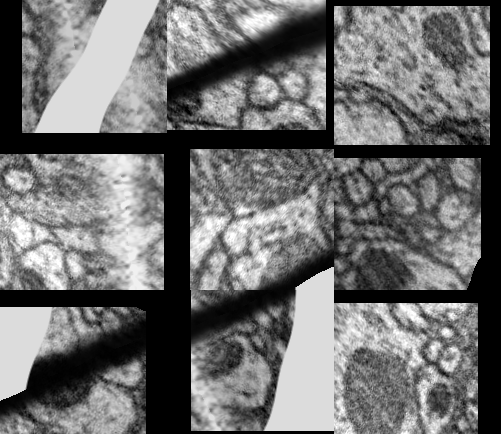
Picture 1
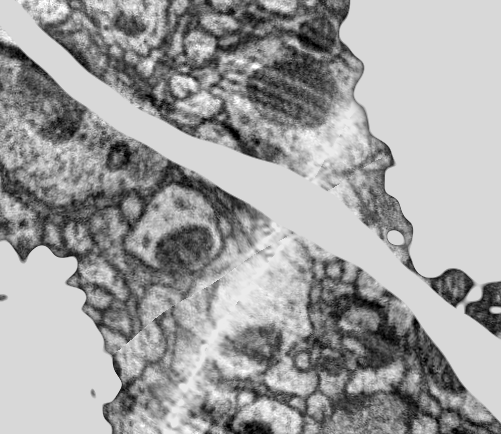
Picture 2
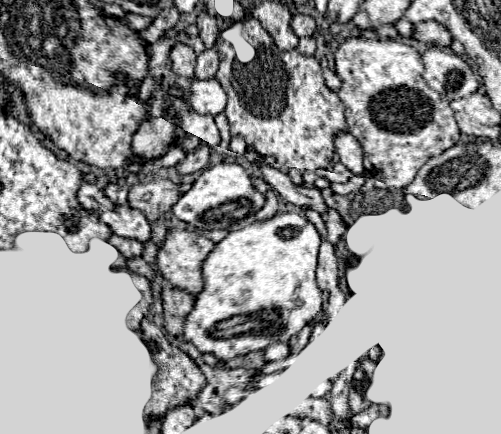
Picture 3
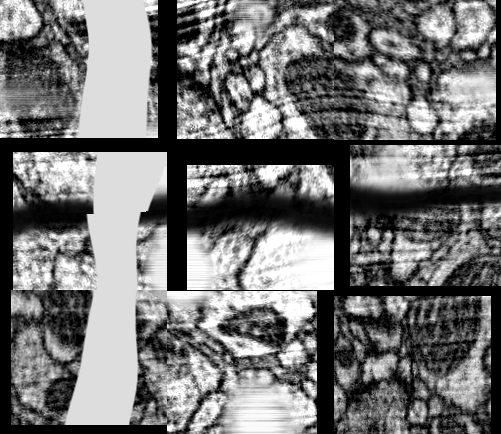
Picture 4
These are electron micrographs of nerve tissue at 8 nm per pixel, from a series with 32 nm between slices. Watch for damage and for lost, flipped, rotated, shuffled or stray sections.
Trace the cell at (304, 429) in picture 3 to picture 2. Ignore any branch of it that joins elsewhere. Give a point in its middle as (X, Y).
(265, 422)

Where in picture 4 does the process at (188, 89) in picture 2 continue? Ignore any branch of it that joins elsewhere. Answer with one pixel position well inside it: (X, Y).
(240, 90)

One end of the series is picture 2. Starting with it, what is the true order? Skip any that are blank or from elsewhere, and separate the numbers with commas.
2, 4, 1, 3

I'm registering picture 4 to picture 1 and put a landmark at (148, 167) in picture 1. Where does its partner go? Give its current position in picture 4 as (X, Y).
(421, 397)

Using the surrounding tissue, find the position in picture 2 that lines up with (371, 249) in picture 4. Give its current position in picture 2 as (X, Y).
(335, 284)

